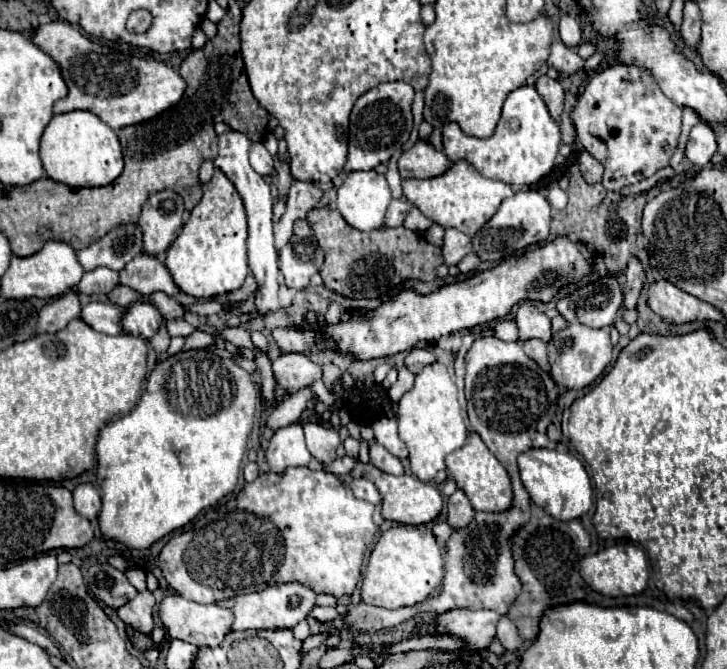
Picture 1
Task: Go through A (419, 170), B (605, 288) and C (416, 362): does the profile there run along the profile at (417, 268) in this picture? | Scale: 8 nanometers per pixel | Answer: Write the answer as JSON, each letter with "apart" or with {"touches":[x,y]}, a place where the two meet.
{"A":"apart","B":"apart","C":"apart"}

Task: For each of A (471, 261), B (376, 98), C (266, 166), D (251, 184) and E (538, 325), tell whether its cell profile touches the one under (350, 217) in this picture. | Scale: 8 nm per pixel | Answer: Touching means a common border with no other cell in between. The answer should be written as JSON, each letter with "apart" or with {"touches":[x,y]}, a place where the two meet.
{"A":"apart","B":{"touches":[359,170]},"C":"apart","D":"apart","E":"apart"}

